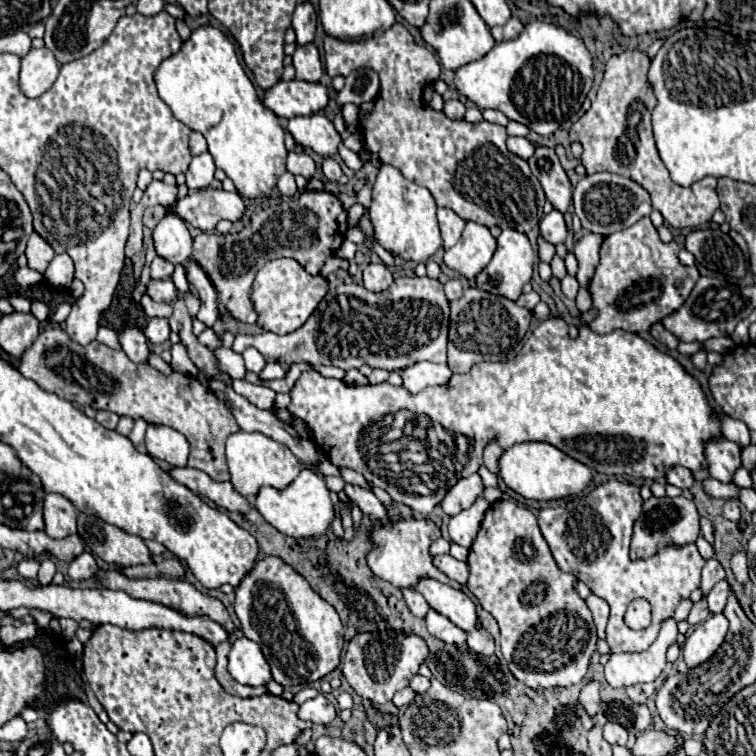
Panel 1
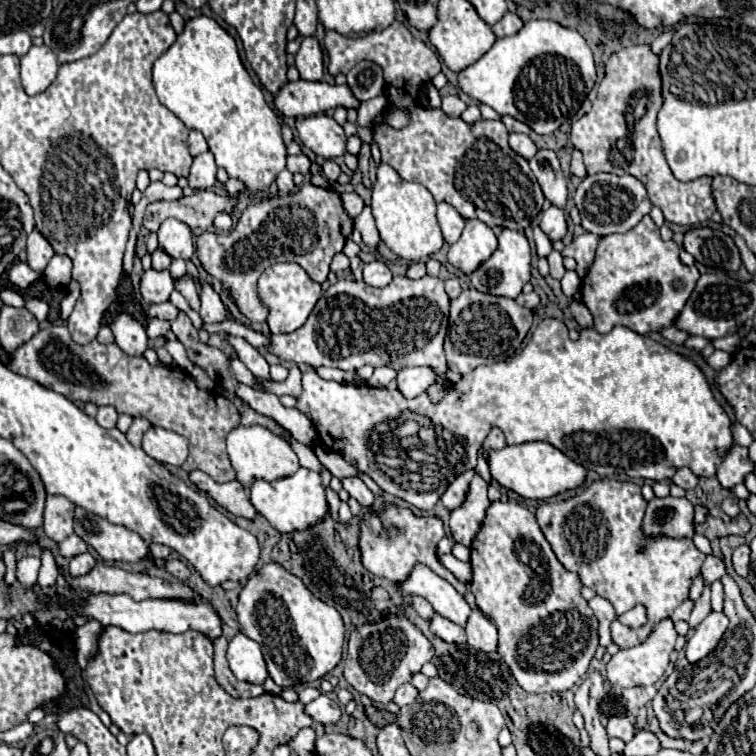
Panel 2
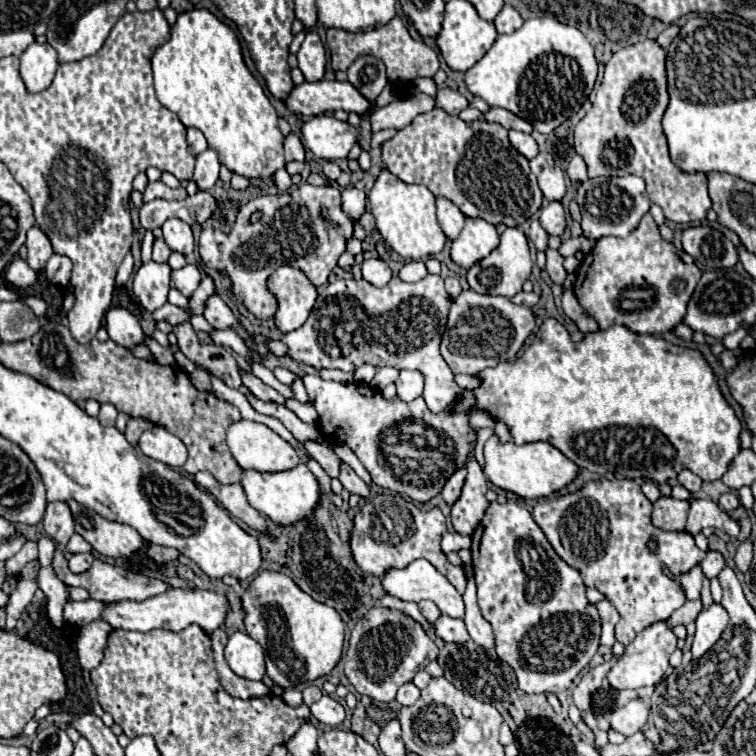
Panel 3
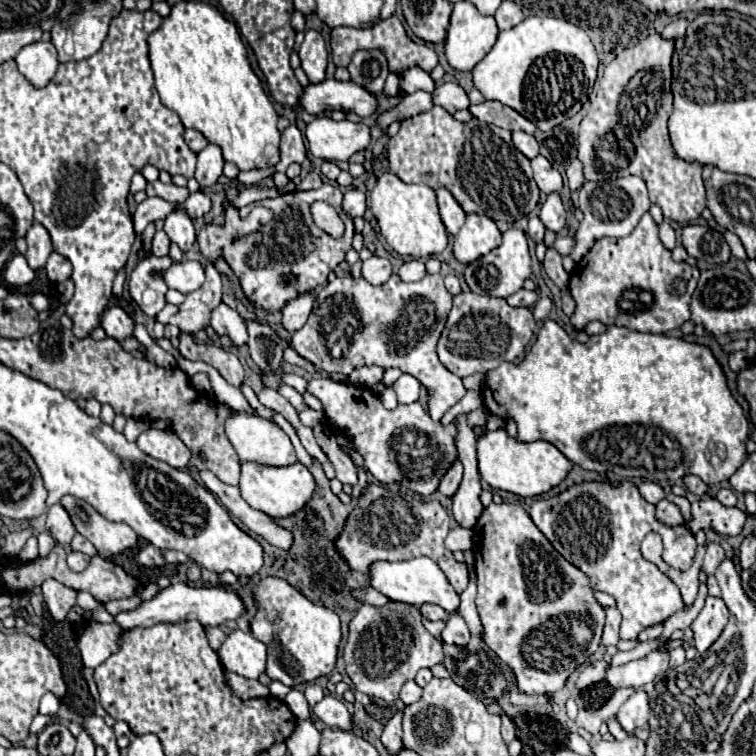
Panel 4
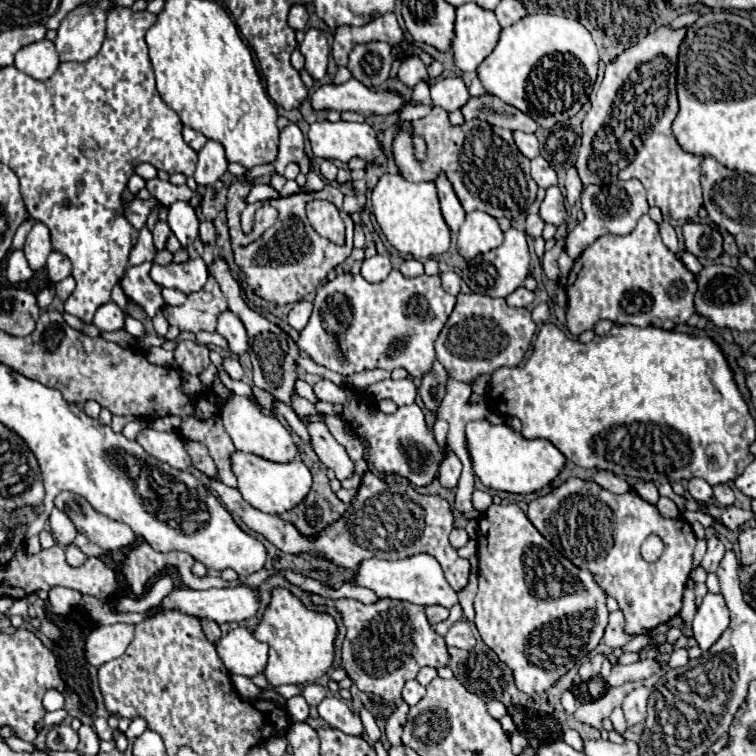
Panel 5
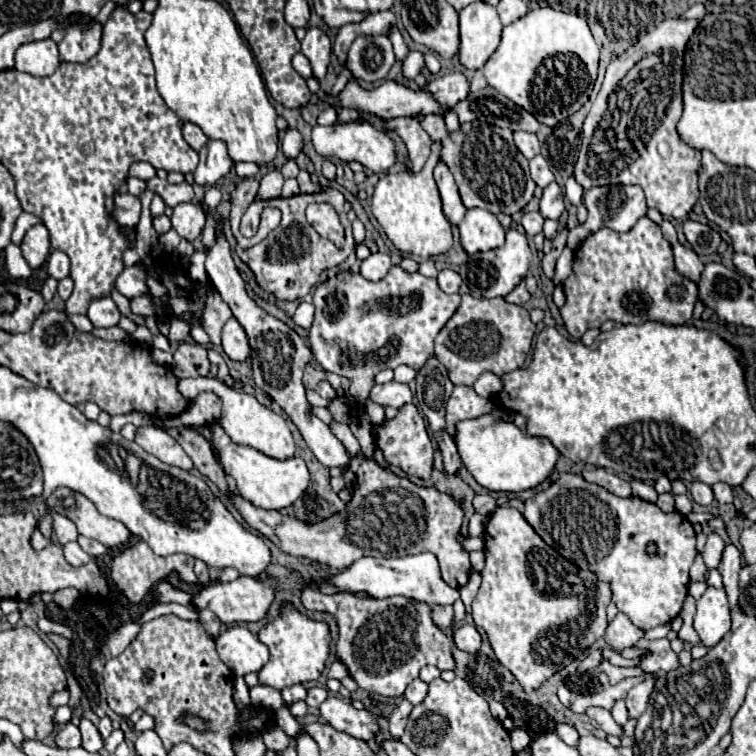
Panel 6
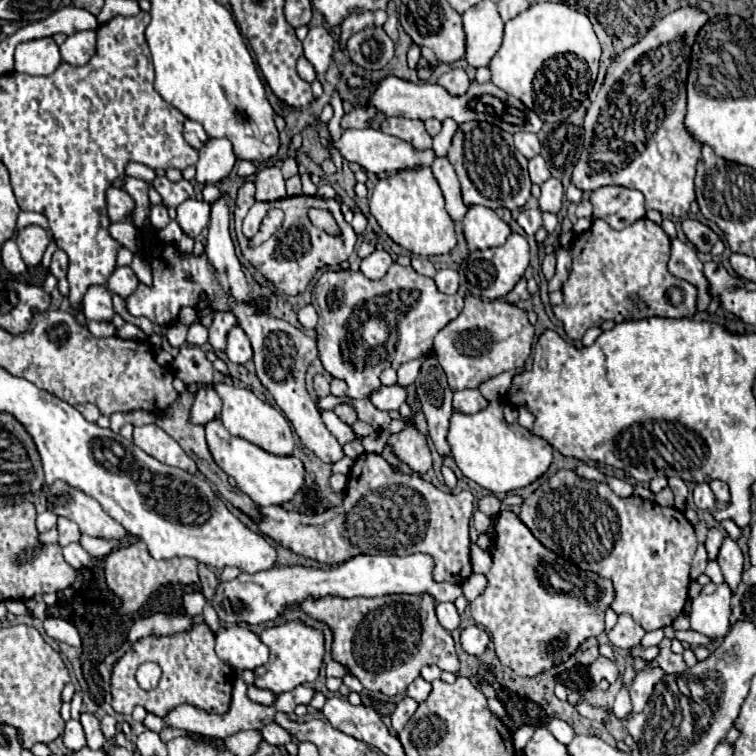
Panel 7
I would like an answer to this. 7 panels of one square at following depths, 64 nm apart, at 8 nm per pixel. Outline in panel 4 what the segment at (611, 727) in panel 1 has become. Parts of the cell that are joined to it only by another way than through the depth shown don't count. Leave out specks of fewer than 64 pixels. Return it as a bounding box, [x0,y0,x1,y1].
[618,690,648,734]

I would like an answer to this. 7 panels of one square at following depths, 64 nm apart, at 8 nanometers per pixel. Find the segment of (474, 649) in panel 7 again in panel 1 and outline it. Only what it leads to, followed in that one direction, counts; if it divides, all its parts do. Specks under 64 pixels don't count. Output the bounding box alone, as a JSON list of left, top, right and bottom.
[426,610,466,646]

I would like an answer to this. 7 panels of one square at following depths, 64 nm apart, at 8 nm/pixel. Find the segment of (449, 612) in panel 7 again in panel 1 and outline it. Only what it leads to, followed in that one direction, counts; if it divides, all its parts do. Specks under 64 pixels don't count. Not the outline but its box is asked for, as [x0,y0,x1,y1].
[404,588,430,618]

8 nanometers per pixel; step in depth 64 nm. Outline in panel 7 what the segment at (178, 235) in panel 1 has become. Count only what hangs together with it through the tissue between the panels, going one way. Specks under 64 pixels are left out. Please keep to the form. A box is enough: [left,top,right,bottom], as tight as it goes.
[176,198,210,238]

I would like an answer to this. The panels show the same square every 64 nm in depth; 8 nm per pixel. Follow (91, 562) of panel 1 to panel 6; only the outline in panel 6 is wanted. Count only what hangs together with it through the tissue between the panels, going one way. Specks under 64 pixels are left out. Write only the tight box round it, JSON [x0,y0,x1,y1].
[64,542,90,566]

